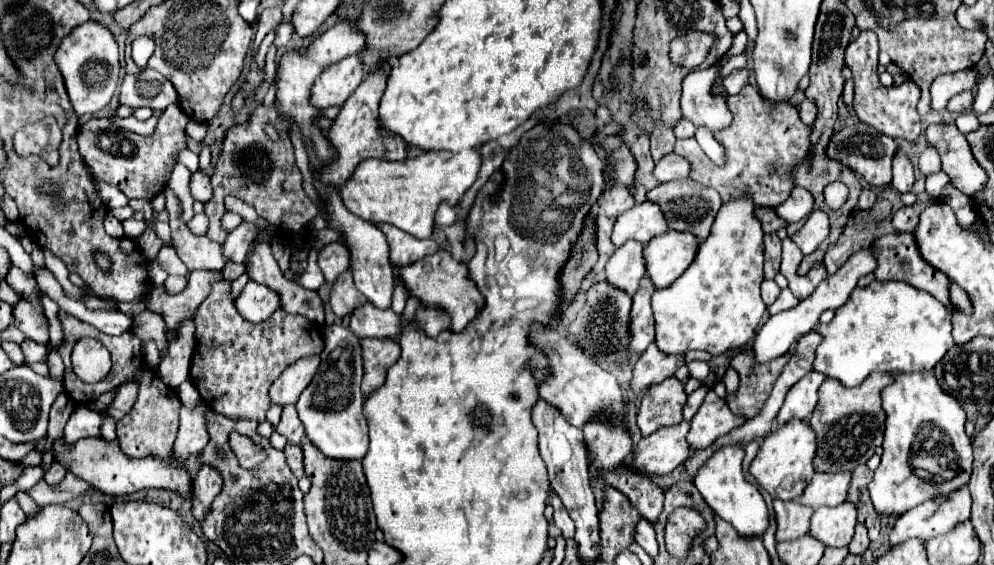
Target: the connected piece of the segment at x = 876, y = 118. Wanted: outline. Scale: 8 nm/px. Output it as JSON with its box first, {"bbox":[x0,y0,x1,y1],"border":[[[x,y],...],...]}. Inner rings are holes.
{"bbox":[845,31,921,141],"border":[[[861,31],[861,35],[855,41],[849,43],[849,47],[845,51],[845,65],[853,73],[853,81],[855,81],[853,109],[855,109],[855,115],[859,117],[859,121],[873,125],[877,131],[881,131],[889,137],[903,137],[903,139],[915,141],[921,133],[919,115],[917,115],[917,109],[915,109],[921,91],[910,79],[900,86],[893,85],[892,87],[885,87],[879,81],[879,73],[877,73],[879,45],[877,45],[877,37],[871,31],[869,33]]]}

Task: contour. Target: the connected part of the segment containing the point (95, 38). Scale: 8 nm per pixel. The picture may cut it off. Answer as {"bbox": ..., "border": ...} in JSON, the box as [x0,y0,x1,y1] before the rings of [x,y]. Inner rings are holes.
{"bbox":[55,21,119,117],"border":[[[87,21],[83,25],[75,27],[61,41],[61,45],[55,53],[55,63],[65,79],[69,99],[79,117],[101,111],[113,97],[115,87],[117,87],[117,77],[119,77],[119,67],[113,67],[113,65],[119,63],[119,51],[117,51],[115,37],[101,23]]]}

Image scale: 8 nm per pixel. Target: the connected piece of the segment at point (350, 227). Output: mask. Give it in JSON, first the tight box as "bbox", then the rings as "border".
{"bbox":[325,187,395,309],"border":[[[329,187],[325,191],[325,203],[327,203],[327,211],[331,215],[329,225],[339,229],[341,235],[345,237],[345,245],[351,251],[351,265],[353,265],[353,279],[357,289],[367,297],[369,303],[373,303],[379,309],[389,309],[391,307],[391,295],[393,295],[393,287],[395,287],[395,275],[393,275],[393,267],[389,263],[389,245],[385,235],[377,229],[377,225],[367,223],[363,219],[359,219],[357,215],[351,215],[347,211],[347,207],[343,205],[343,201],[339,199],[339,193]]]}

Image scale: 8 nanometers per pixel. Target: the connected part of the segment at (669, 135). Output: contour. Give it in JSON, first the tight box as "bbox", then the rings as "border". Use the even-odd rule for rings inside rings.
{"bbox":[651,127,675,161],"border":[[[659,127],[651,133],[651,153],[653,153],[653,159],[659,161],[663,155],[671,153],[673,151],[673,145],[675,145],[675,135],[669,127]]]}

